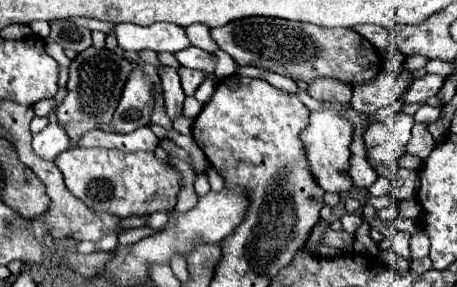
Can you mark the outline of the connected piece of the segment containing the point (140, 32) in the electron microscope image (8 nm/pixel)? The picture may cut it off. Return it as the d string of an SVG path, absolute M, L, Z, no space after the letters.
M156 22L150 26L140 24L116 24L114 34L122 50L154 50L154 52L180 52L190 48L192 42L186 36L186 30L178 24Z

